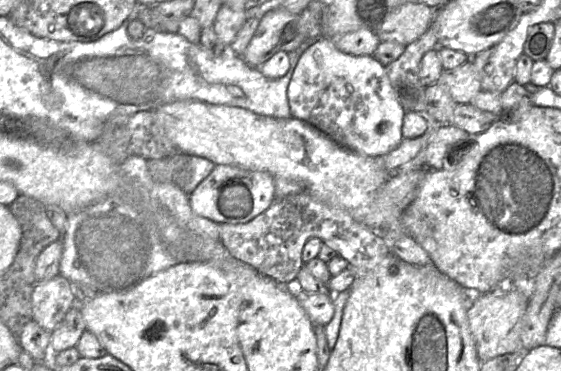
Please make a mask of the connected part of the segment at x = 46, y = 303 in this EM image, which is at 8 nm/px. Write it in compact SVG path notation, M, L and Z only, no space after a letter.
M58 274L34 286L32 321L52 333L74 304L76 304L74 286Z

